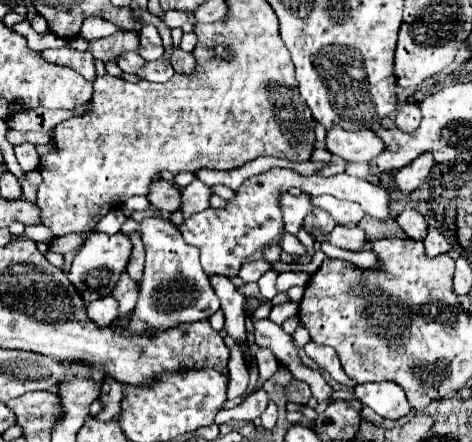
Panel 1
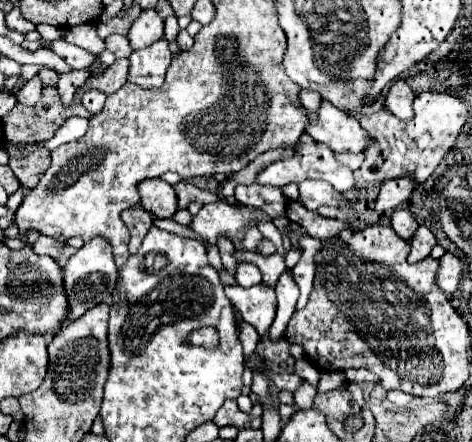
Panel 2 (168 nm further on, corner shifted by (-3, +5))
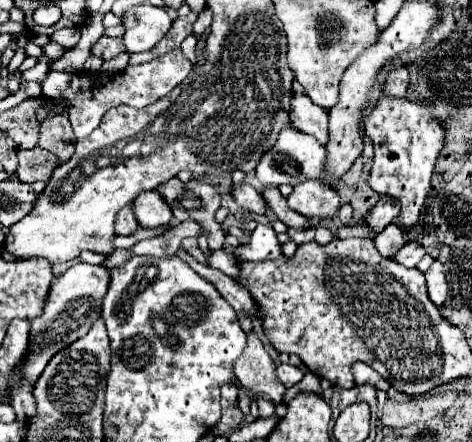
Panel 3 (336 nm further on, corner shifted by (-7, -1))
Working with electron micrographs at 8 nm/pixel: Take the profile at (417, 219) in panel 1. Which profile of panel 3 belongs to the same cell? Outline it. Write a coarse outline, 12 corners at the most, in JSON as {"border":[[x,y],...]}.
{"border":[[390,224],[374,238],[376,250],[390,258],[406,244],[400,226]]}

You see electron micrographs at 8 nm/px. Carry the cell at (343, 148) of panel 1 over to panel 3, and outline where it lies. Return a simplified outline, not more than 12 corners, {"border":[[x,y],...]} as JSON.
{"border":[[294,94],[290,122],[328,142],[328,114],[306,94]]}

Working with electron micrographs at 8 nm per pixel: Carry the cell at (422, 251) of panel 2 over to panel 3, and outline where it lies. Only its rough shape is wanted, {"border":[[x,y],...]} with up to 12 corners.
{"border":[[406,242],[394,260],[406,268],[422,260],[424,248],[418,242]]}

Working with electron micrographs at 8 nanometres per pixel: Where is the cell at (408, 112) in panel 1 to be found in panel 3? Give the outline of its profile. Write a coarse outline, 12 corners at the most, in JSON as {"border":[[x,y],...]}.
{"border":[[404,66],[388,72],[384,94],[406,96],[408,70]]}

